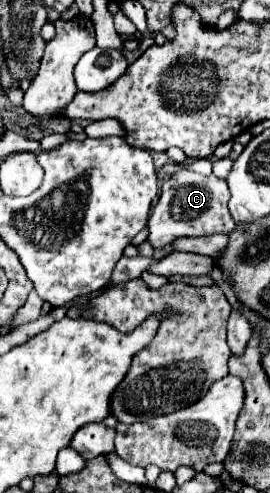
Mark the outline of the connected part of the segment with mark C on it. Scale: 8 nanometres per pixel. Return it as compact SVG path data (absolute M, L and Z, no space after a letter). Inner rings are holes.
M184 171L180 175L172 175L162 185L162 195L148 217L148 243L156 249L170 245L178 237L204 237L214 233L230 233L236 227L228 211L230 191L226 179L216 175L200 175L192 171Z

